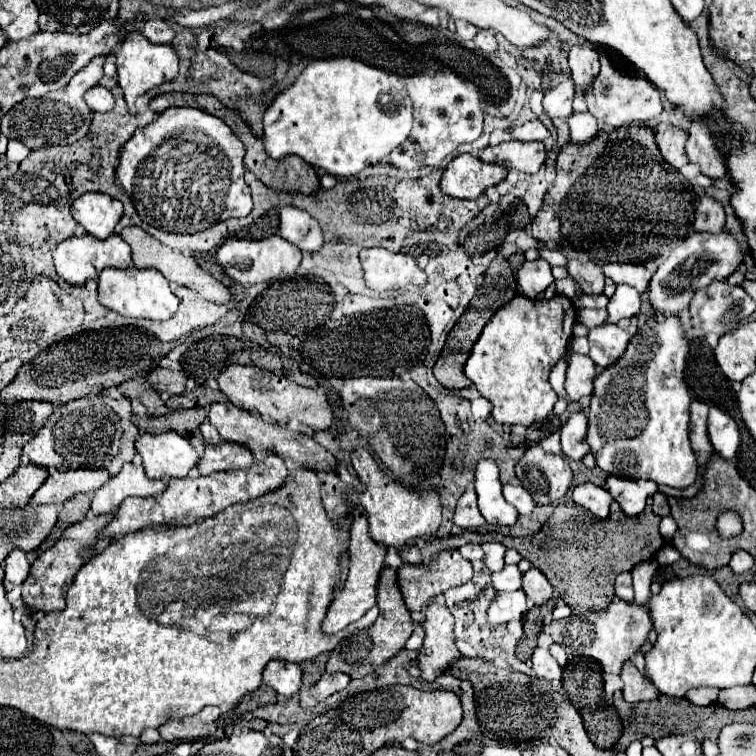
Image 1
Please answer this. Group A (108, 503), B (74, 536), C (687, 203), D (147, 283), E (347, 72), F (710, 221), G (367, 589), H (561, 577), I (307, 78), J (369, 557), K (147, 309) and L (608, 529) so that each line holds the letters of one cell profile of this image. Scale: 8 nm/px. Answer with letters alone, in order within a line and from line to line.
A
B
C
D K
E I
F
G J
H L

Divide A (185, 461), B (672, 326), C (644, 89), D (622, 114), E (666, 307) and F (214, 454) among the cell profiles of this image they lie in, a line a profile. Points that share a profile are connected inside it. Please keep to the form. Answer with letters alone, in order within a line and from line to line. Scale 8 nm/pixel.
A
B
C D
E
F

